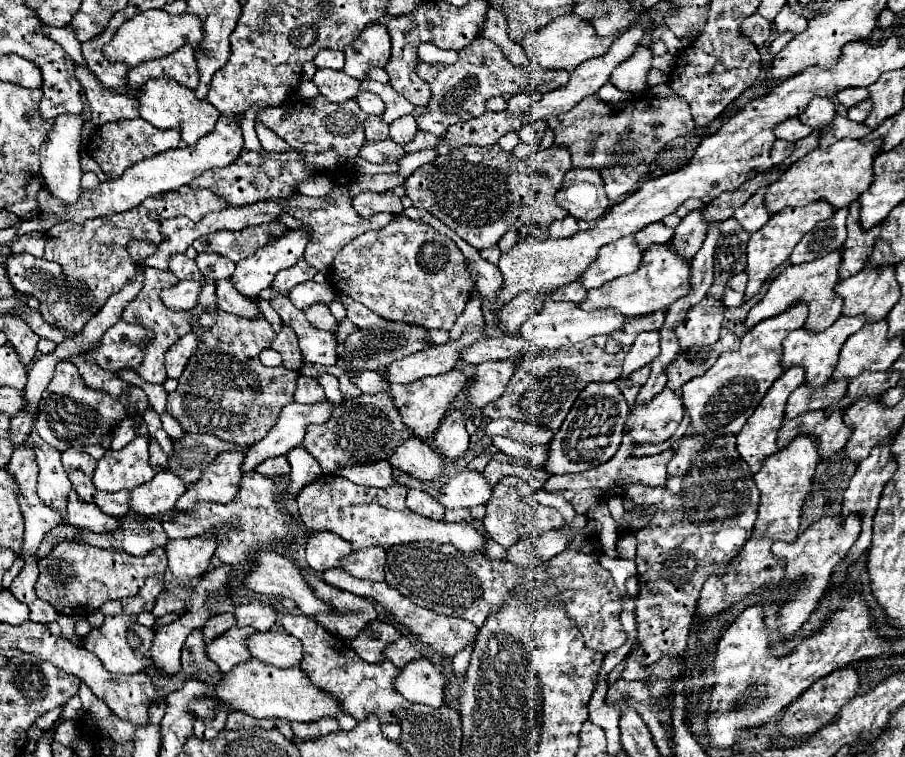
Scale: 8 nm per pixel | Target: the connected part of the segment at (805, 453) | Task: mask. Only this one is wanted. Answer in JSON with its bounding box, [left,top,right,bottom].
[698,435,818,617]

